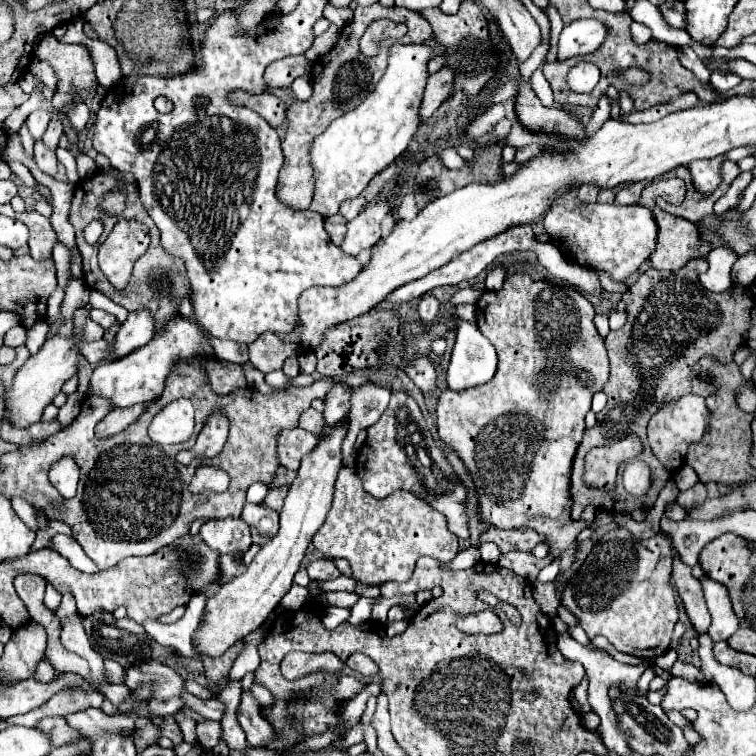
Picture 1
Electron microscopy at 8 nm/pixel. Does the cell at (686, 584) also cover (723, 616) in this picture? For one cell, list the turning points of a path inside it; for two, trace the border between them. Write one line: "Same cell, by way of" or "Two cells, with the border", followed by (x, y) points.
Two cells, with the border (699, 580), (699, 582), (701, 583), (701, 588), (704, 594), (704, 599), (709, 614), (711, 615), (711, 625), (709, 626), (707, 633)

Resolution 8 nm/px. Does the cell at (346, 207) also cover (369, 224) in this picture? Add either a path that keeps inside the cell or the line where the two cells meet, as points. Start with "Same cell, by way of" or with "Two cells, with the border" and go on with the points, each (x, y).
Two cells, with the border (348, 221), (354, 220), (368, 205), (371, 204)

